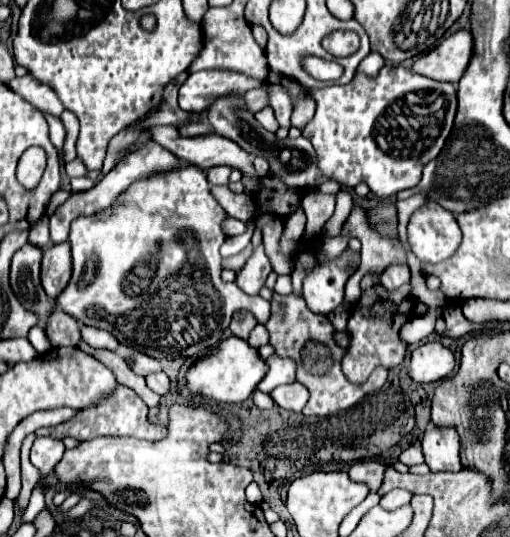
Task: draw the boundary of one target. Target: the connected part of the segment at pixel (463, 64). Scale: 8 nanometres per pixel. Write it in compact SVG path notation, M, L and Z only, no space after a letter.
M460 29L446 37L436 49L416 59L412 71L436 81L458 83L474 53L474 37L468 29Z

